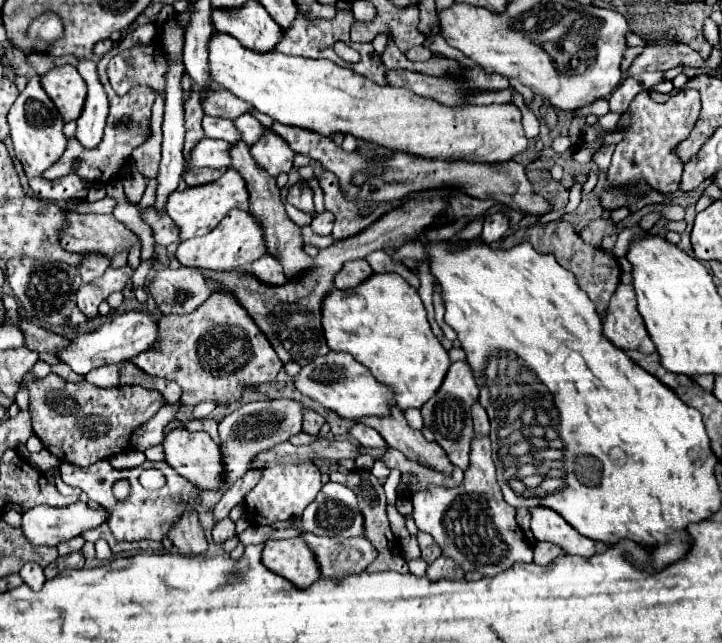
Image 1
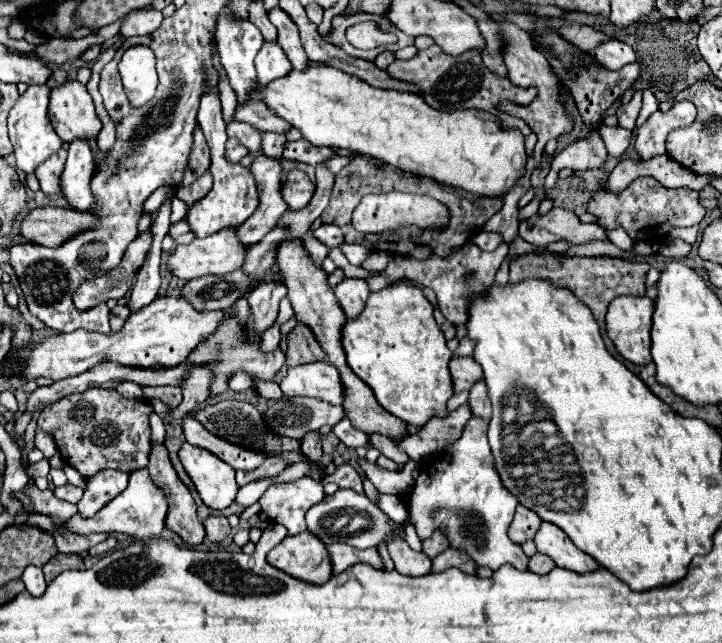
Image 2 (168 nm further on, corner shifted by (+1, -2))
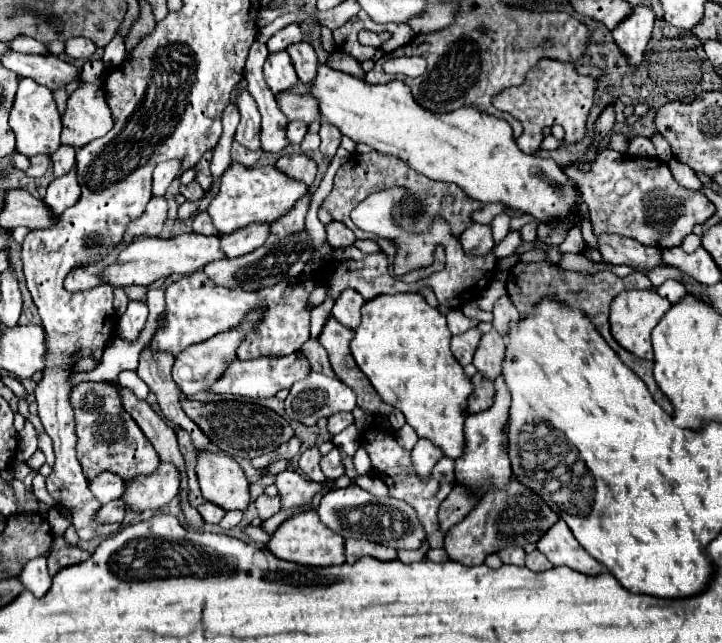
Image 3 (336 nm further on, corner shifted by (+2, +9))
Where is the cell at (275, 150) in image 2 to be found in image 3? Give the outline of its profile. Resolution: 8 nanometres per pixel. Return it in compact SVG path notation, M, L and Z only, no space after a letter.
M292 121L288 123L286 127L286 139L292 143L292 145L298 145L307 133L308 125L302 123L302 121Z

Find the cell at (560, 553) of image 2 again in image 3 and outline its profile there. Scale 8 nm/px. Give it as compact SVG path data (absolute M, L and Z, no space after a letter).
M558 519L540 537L536 547L552 561L552 565L566 565L586 575L598 575L604 571L602 563L598 563L590 553L586 553L586 549L582 549L562 519Z

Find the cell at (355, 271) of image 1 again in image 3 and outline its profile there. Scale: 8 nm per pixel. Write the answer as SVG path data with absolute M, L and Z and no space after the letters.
M344 289L340 297L336 299L332 307L332 315L346 327L356 329L360 325L360 307L364 305L364 299L358 291L354 289Z

